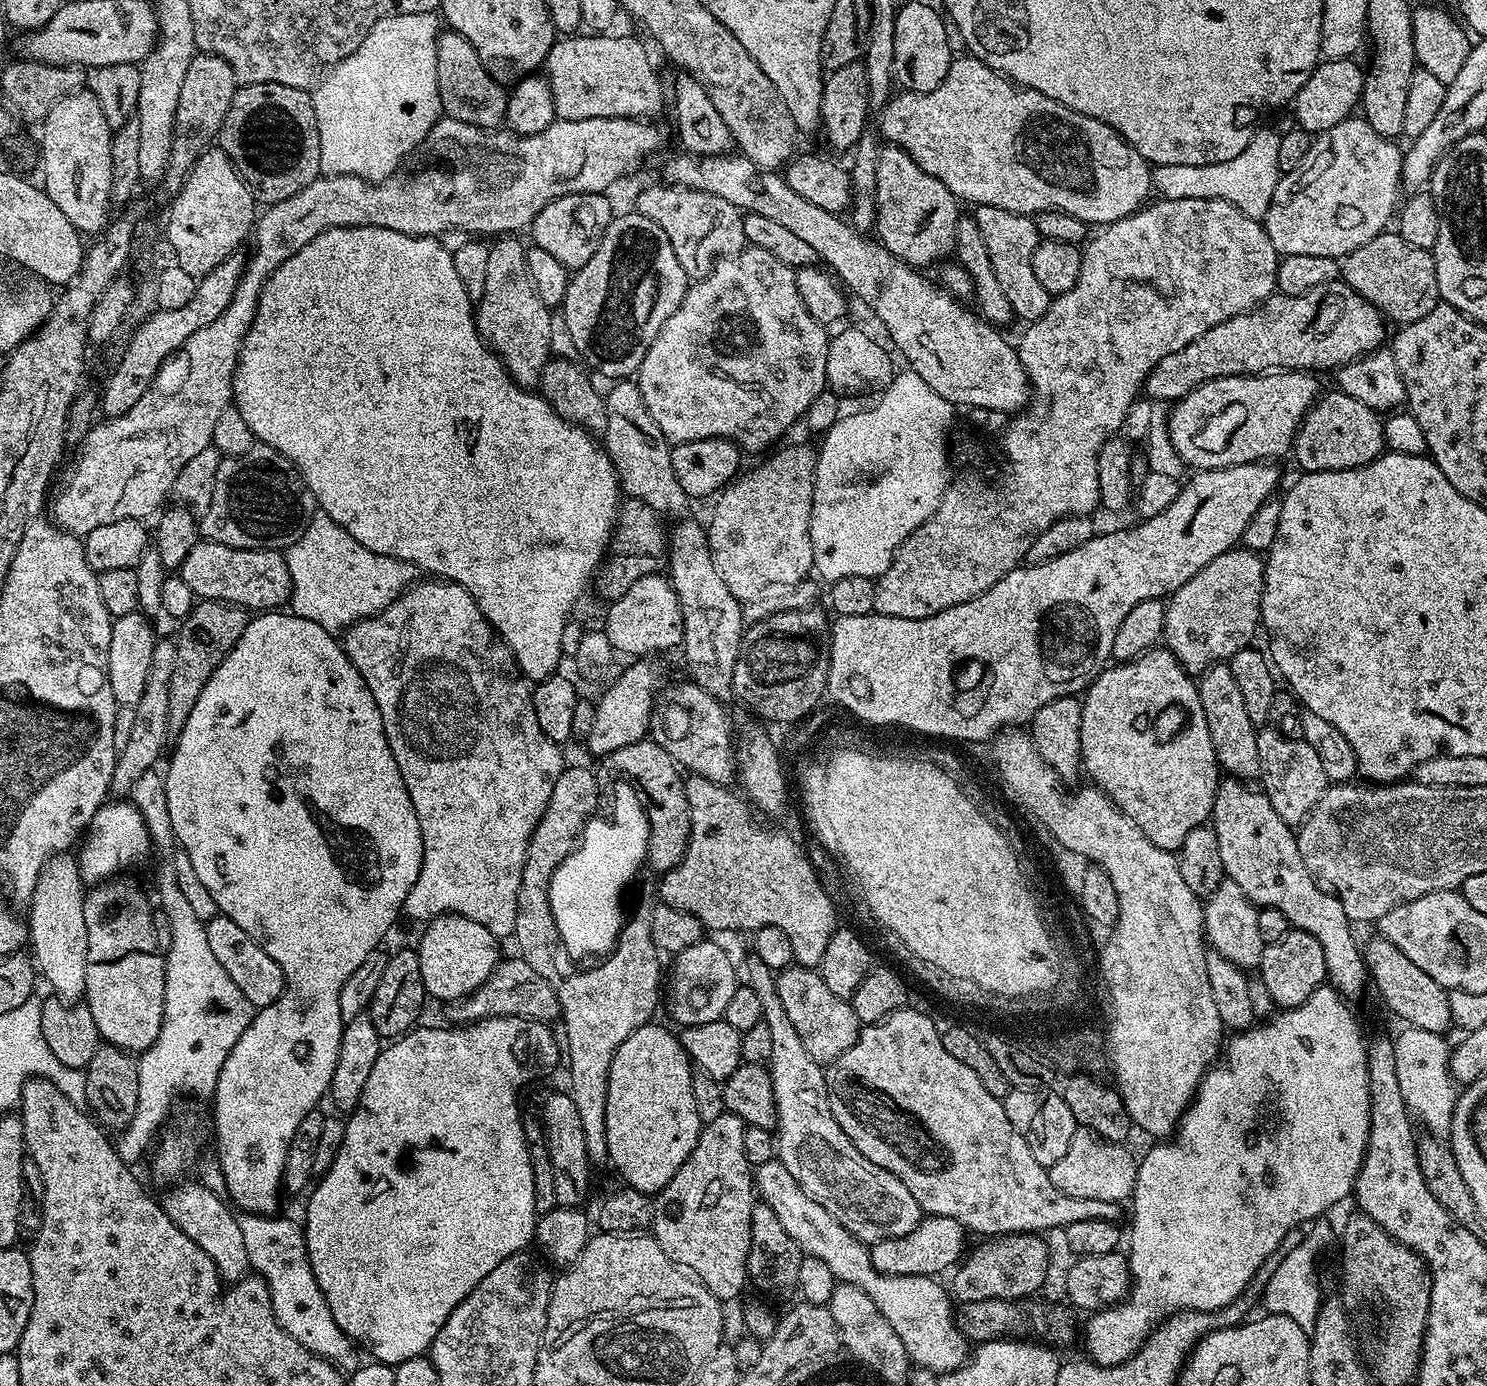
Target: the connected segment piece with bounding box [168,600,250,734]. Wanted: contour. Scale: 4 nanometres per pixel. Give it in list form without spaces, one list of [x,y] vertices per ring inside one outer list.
[[[200,600],[192,607],[190,615],[179,621],[180,633],[174,636],[177,654],[170,677],[169,733],[179,734],[183,730],[186,718],[190,718],[190,710],[194,710],[194,705],[198,703],[198,694],[202,694],[202,686],[210,682],[210,674],[218,670],[222,658],[226,658],[238,638],[242,638],[249,619],[249,613],[236,604]]]

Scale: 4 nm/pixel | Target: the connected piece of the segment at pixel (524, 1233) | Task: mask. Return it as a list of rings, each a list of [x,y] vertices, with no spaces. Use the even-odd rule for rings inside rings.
[[[495,1016],[463,1026],[420,1027],[413,1027],[412,1031],[395,1037],[389,1043],[392,1044],[389,1048],[388,1045],[381,1047],[378,1062],[374,1062],[374,1070],[370,1070],[370,1079],[366,1082],[366,1090],[362,1090],[356,1111],[347,1117],[342,1146],[334,1162],[307,1193],[308,1205],[304,1208],[302,1219],[310,1266],[330,1306],[334,1322],[338,1322],[340,1329],[361,1349],[368,1348],[373,1361],[393,1366],[415,1356],[424,1356],[431,1349],[446,1318],[450,1318],[450,1314],[471,1294],[474,1286],[478,1286],[478,1282],[482,1282],[482,1278],[486,1278],[486,1274],[490,1274],[498,1262],[506,1262],[506,1258],[515,1252],[525,1251],[529,1247],[527,1244],[535,1234],[538,1213],[534,1206],[534,1170],[524,1137],[525,1117],[520,1116],[520,1087],[528,1080],[528,1072],[524,1068],[548,1068],[552,1060],[559,1056],[561,1059],[562,1056],[561,1045],[559,1048],[552,1044],[552,1032],[548,1029],[551,1027],[538,1020]]]

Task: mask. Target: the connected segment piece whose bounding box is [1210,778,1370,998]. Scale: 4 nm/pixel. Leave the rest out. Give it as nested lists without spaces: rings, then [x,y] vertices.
[[[1235,778],[1221,779],[1216,787],[1210,826],[1218,834],[1225,877],[1238,882],[1257,909],[1280,910],[1292,928],[1314,934],[1326,954],[1327,983],[1345,998],[1362,995],[1364,987],[1369,987],[1370,977],[1365,953],[1361,945],[1360,948],[1356,945],[1352,933],[1354,922],[1342,910],[1342,902],[1321,890],[1310,870],[1306,870],[1306,862],[1298,854],[1293,825],[1282,822],[1274,806],[1270,806],[1267,794],[1259,787],[1252,787],[1256,786]]]

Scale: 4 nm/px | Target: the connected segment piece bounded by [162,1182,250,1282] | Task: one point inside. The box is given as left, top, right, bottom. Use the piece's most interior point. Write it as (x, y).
(200, 1214)

